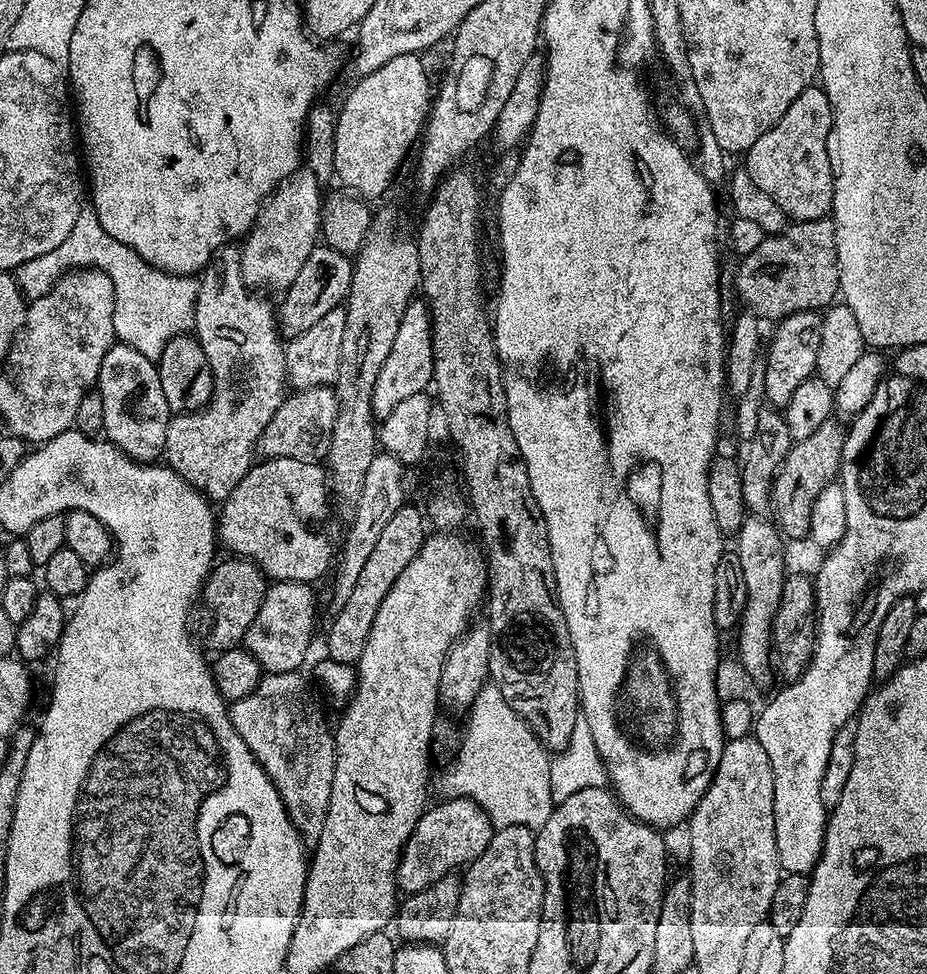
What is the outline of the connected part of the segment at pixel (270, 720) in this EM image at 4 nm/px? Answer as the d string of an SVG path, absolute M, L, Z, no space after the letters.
M274 672L261 675L260 685L246 698L231 701L230 715L234 730L246 742L262 770L274 782L284 803L284 809L292 819L301 837L315 842L326 826L326 810L330 806L330 790L334 786L336 769L336 738L333 729L324 721L324 712L312 697L313 685L303 680L300 672Z

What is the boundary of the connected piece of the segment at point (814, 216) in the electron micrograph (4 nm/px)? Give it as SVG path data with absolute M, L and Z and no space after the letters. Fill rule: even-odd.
M813 86L802 90L790 110L750 146L743 157L743 171L754 178L758 190L770 194L787 214L789 221L822 220L831 213L834 178L828 153L828 135L832 129L832 107L823 88Z

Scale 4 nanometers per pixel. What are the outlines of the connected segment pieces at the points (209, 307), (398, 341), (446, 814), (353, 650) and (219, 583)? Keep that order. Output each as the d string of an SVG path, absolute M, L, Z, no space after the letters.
M220 247L212 259L205 263L198 279L200 285L194 335L202 350L206 350L206 362L210 362L212 397L206 407L200 408L197 412L173 415L166 430L163 459L167 467L174 469L186 483L194 486L194 490L208 497L209 501L222 502L252 469L262 430L266 430L270 418L274 418L278 406L282 406L288 379L284 357L286 344L278 331L278 312L273 301L271 304L264 297L267 295L249 288L248 283L242 278L240 253L235 247Z
M413 302L402 314L398 335L394 338L394 350L382 362L382 374L374 382L372 391L372 415L383 418L406 398L425 391L433 383L432 378L432 317L423 303Z
M464 796L444 798L439 802L441 804L433 803L420 815L406 842L404 853L400 855L396 867L396 882L401 893L426 890L426 886L438 882L438 878L473 864L482 850L490 846L494 829L490 818L476 803Z
M412 502L405 503L404 507L386 522L378 543L374 545L374 551L365 562L363 569L358 573L358 582L354 582L354 590L350 598L346 598L346 606L335 609L336 617L328 628L328 652L327 659L343 664L359 665L362 658L362 650L366 650L366 638L370 638L370 626L374 626L374 617L378 615L378 606L382 606L382 598L390 594L398 574L410 566L418 554L418 550L426 539L426 516L412 505Z
M243 558L221 559L208 574L202 589L204 600L204 616L208 619L208 648L212 654L225 652L228 648L237 647L243 641L246 630L250 630L250 622L254 622L254 614L258 614L258 606L262 606L262 598L266 594L269 581L264 571L252 560Z

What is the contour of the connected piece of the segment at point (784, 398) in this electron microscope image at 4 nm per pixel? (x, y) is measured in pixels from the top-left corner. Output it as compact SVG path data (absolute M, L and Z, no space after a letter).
M819 311L795 312L785 316L775 325L772 341L767 341L764 365L764 399L777 410L790 402L794 390L806 382L816 371L818 362L818 342L822 339L822 315Z

